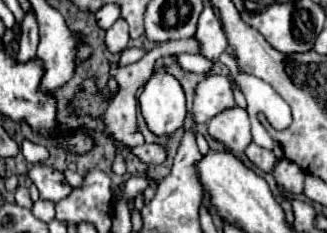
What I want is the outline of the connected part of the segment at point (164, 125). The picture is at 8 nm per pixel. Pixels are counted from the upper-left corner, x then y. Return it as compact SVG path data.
M166 71L148 79L138 99L148 129L158 137L172 137L184 127L186 99L180 83Z

